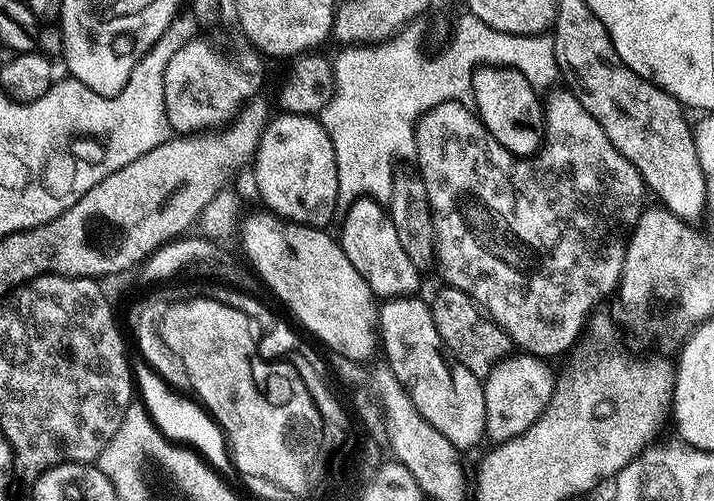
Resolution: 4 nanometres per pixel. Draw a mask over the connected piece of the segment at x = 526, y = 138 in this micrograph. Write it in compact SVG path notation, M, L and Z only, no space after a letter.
M480 66L472 73L471 99L476 100L475 111L486 130L494 134L494 138L502 142L502 146L506 146L506 150L510 150L513 156L535 156L544 139L544 110L541 97L536 96L539 96L537 89L515 66Z

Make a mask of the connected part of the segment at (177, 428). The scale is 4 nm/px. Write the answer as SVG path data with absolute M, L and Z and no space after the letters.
M141 356L135 357L132 365L133 379L139 397L140 394L142 396L140 397L141 403L150 414L156 428L168 439L195 448L223 478L227 480L236 478L238 473L231 461L226 434L221 430L217 421L208 415L207 409L191 397L171 387Z

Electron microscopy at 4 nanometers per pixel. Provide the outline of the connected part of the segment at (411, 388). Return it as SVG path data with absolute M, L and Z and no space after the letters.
M398 296L388 298L378 308L378 340L382 345L382 356L386 359L386 366L398 378L398 382L414 402L418 414L438 430L438 434L445 436L456 448L467 450L472 448L486 433L486 398L481 377L470 374L466 366L462 366L448 355L442 338L438 334L438 326L434 326L431 307L424 304L416 296Z

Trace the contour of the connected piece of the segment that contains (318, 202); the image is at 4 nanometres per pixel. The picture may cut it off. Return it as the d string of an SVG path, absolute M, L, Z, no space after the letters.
M316 116L277 117L269 119L264 127L254 157L256 188L264 199L263 207L293 224L324 228L338 212L338 153L330 142L330 134L326 134Z

